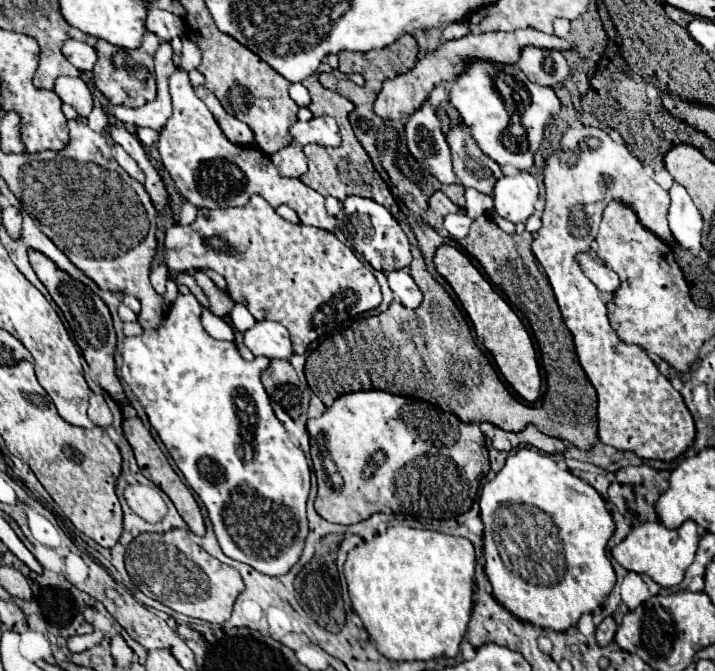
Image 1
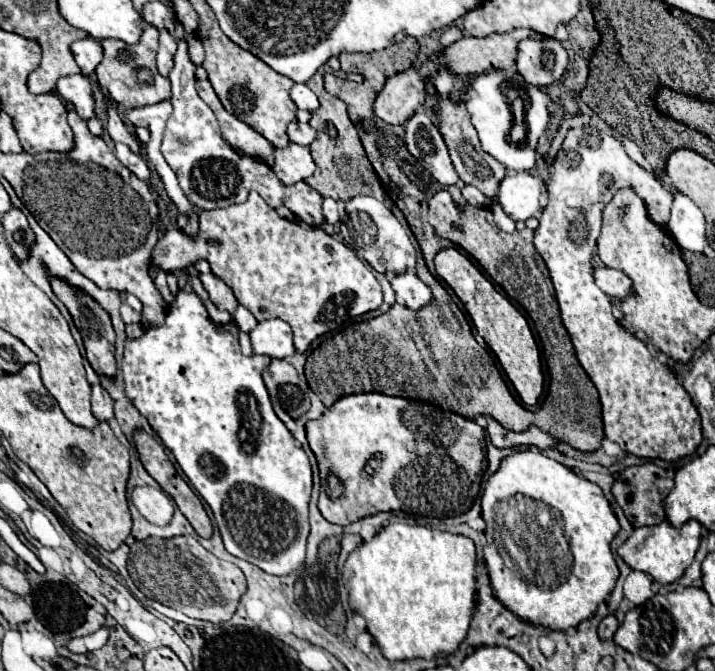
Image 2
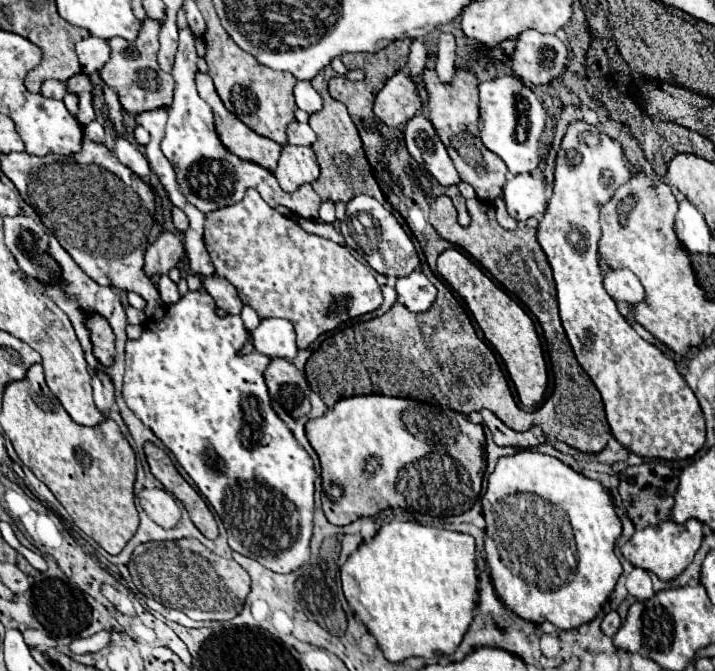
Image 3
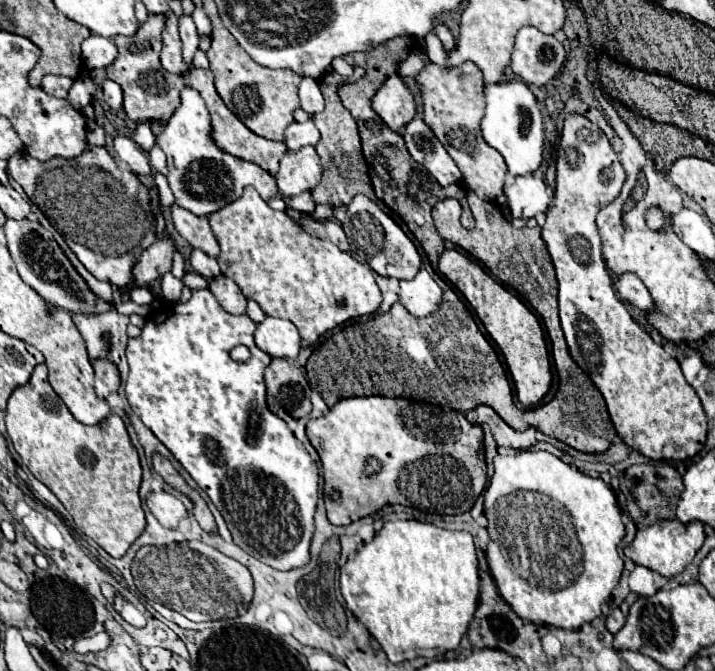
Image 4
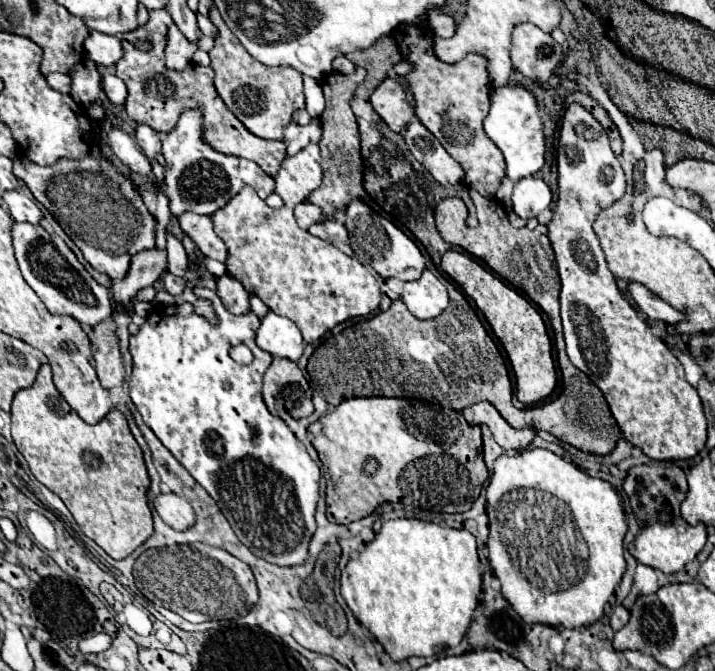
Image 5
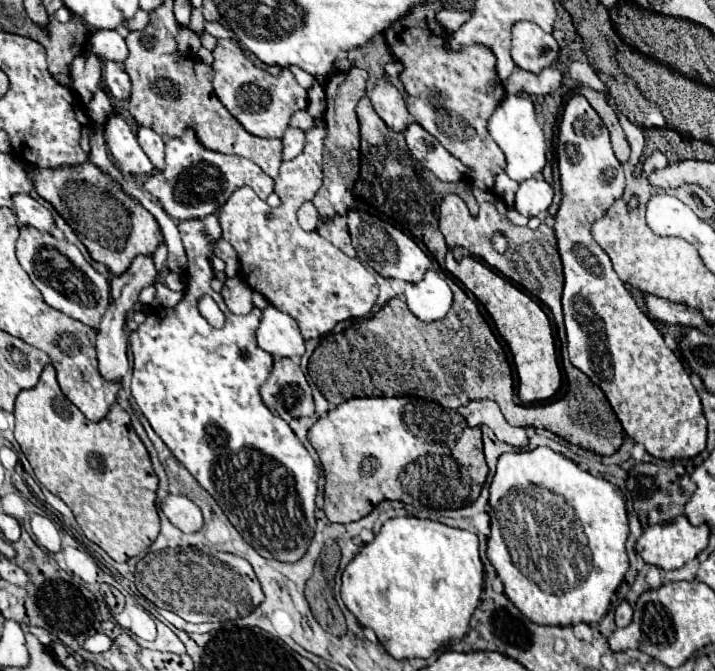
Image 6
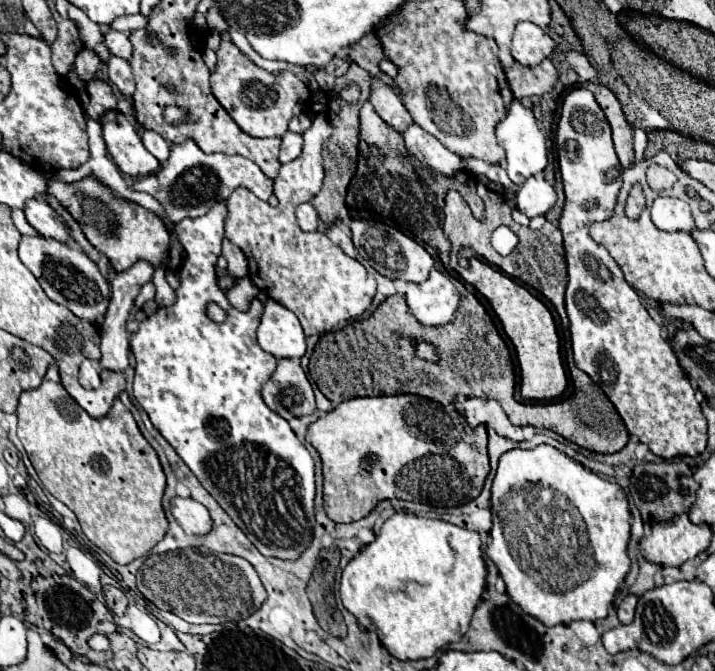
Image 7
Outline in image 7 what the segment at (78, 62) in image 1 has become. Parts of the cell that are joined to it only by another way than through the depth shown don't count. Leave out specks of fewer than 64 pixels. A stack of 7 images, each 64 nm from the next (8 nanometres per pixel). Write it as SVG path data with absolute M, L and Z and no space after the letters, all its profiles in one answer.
M104 30L104 38L106 38L106 46L110 48L112 54L122 56L126 60L132 58L132 42L130 42L128 34L116 32L116 30Z

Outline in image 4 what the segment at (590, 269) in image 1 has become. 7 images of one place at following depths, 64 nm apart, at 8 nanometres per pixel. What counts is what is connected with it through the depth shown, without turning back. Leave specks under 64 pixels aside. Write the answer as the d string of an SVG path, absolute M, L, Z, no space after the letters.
M622 274L614 284L616 284L616 290L618 290L622 300L638 306L644 312L654 312L656 310L648 288L634 274Z

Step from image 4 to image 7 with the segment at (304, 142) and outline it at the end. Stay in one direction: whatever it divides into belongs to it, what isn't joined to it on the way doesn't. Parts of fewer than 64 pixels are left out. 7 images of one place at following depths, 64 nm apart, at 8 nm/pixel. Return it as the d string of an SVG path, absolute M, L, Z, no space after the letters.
M286 132L282 138L282 148L280 148L280 162L292 162L302 154L302 136L294 132Z

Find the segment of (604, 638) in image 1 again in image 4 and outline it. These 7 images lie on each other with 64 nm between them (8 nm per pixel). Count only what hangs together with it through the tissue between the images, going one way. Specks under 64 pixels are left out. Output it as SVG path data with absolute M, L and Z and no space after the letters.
M614 608L612 614L610 614L608 620L606 620L606 628L608 628L612 634L616 634L624 624L626 624L626 616L622 614L620 608Z

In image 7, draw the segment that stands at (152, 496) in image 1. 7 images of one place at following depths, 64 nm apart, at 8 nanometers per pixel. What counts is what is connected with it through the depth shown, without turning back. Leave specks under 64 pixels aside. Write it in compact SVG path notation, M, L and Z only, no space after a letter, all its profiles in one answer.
M174 498L170 512L186 534L208 534L214 526L208 508L192 498Z

